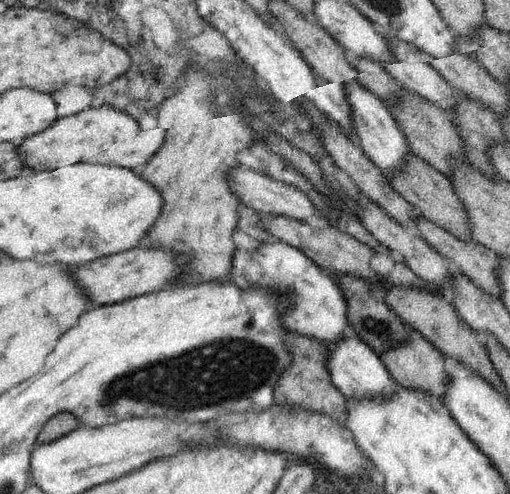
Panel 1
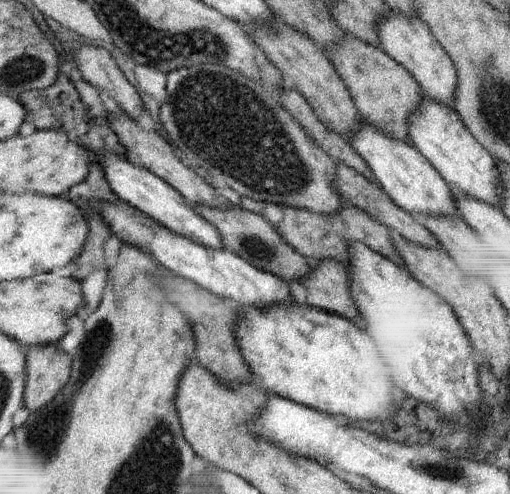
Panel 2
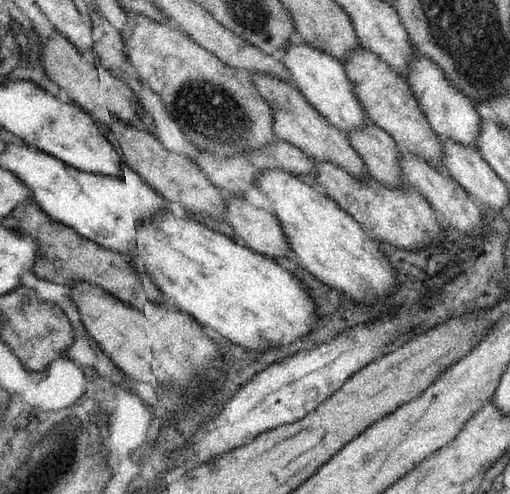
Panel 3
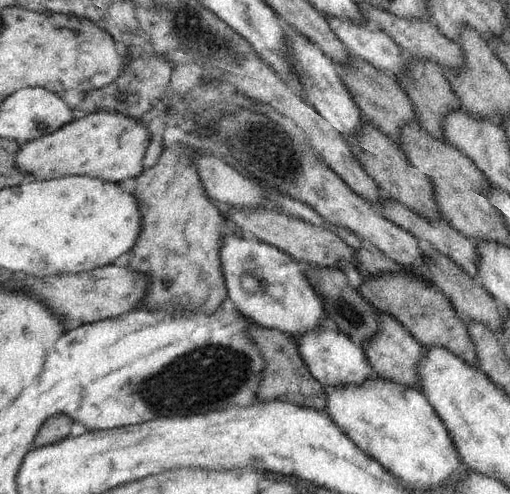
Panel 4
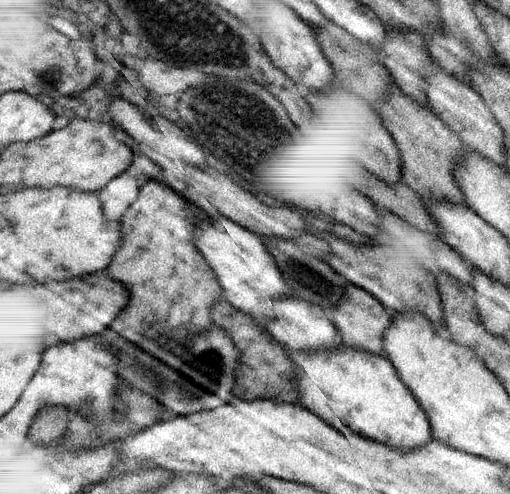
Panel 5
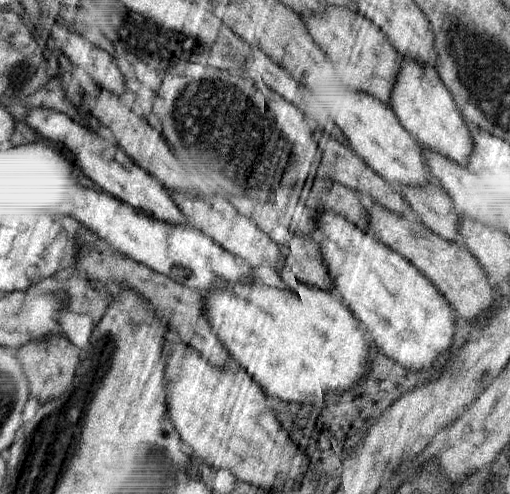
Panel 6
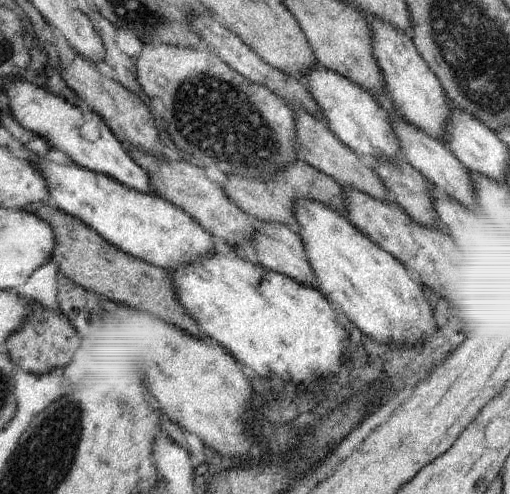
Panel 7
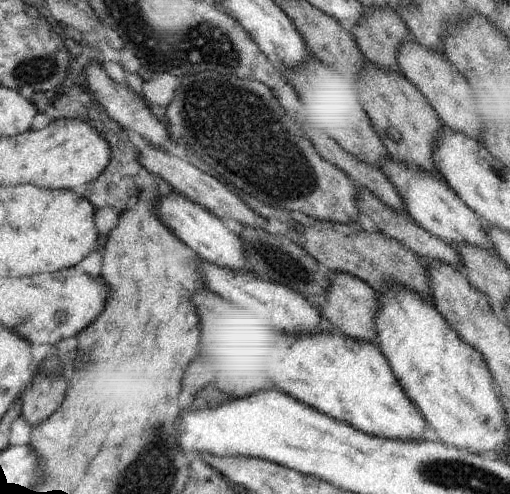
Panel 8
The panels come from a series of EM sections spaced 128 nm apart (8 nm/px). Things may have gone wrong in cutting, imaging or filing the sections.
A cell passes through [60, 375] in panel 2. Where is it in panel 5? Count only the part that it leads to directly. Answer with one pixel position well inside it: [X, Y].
[51, 423]

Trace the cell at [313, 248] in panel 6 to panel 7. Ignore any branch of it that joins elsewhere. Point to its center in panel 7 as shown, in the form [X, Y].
[278, 248]

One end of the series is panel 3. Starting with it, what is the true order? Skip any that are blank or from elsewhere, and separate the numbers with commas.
3, 7, 6, 2, 8, 5, 4, 1

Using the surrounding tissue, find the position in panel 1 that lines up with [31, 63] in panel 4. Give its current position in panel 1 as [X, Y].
[11, 62]

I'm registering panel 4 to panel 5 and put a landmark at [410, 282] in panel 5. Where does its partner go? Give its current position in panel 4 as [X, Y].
[424, 295]

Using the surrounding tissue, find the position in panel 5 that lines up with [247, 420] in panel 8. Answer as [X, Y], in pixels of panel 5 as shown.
[252, 428]

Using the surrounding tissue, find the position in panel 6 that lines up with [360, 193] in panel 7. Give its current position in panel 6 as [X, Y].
[358, 185]

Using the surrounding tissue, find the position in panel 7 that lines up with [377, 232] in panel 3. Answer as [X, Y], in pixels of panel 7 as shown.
[378, 240]

